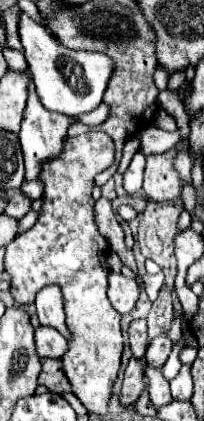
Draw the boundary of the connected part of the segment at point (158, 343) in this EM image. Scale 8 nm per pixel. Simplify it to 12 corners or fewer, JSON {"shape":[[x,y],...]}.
{"shape":[[156,336],[148,352],[146,364],[162,368],[170,356],[172,342],[168,336]]}

